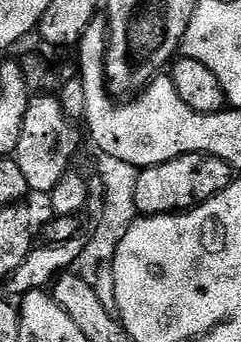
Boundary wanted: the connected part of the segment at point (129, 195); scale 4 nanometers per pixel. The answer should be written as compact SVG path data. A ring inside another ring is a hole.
M99 153L97 155L98 174L100 180L104 183L104 206L96 226L96 230L91 232L87 239L87 244L84 250L82 262L88 264L99 264L92 273L92 281L96 288L96 294L103 307L107 309L107 313L116 320L120 320L120 308L116 302L116 284L115 274L113 268L113 261L115 258L115 248L119 246L120 242L128 234L129 228L138 217L138 209L136 208L135 194L136 181L139 180L141 169L132 164L125 164L124 160L119 160L114 156Z

